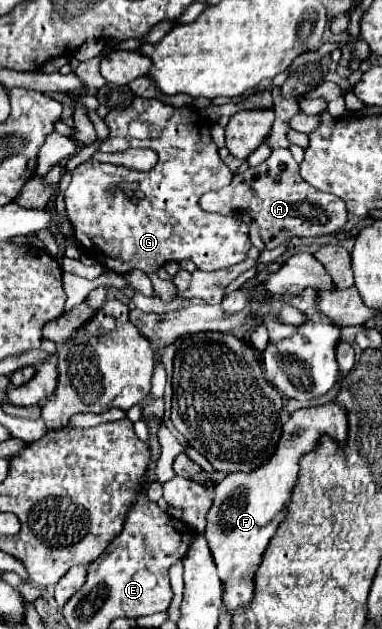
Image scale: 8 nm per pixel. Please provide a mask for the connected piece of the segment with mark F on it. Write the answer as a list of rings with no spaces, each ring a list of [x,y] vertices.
[[[336,403],[298,409],[284,423],[280,445],[266,465],[252,473],[226,475],[222,483],[214,487],[214,501],[206,513],[204,537],[222,581],[222,603],[230,613],[238,607],[250,605],[254,599],[254,575],[262,563],[270,537],[276,533],[276,527],[282,523],[288,509],[290,491],[298,477],[298,461],[302,453],[312,451],[320,435],[336,437],[336,441],[342,445],[348,433],[346,423],[346,413],[344,409],[338,409]]]

